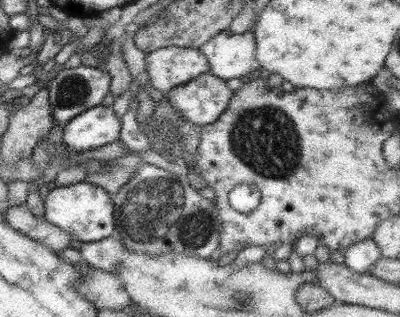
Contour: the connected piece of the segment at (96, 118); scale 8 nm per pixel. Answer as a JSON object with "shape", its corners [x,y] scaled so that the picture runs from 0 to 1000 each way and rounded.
{"shape":[[[248,328],[163,394],[158,445],[183,483],[223,476],[300,442],[303,407],[283,334]]]}

